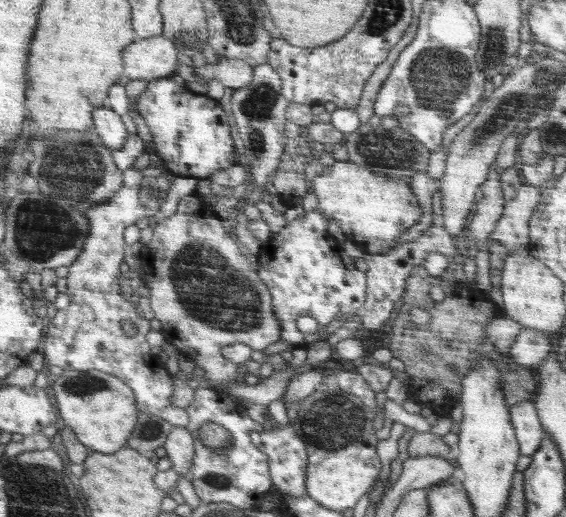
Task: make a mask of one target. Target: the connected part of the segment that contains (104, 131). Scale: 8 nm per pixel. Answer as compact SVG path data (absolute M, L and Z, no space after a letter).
M106 106L95 111L95 127L101 139L114 151L122 149L131 136L122 121L122 115Z

